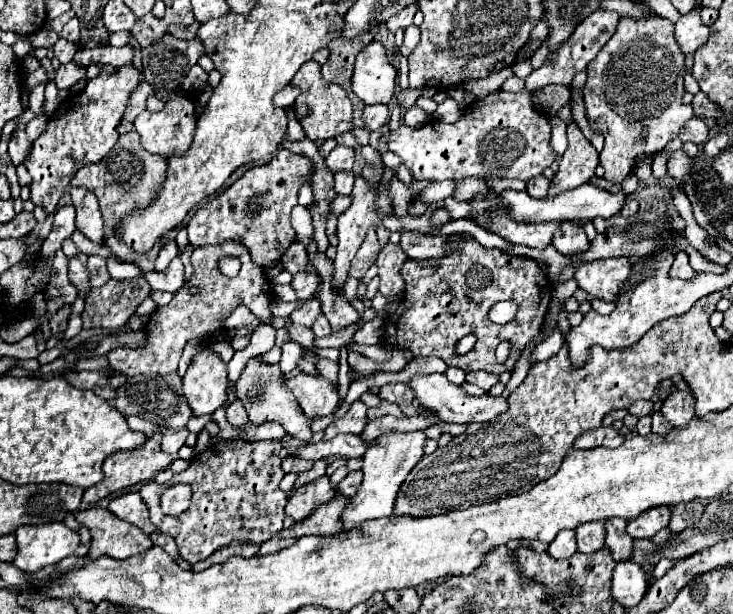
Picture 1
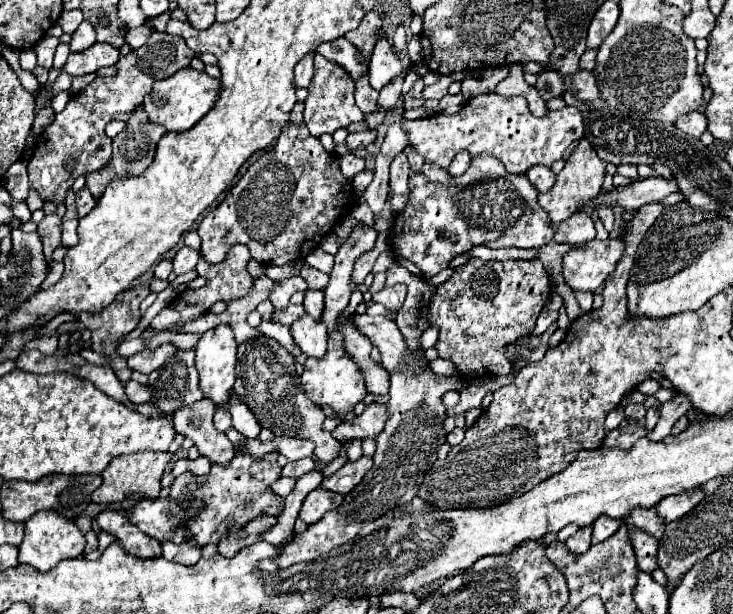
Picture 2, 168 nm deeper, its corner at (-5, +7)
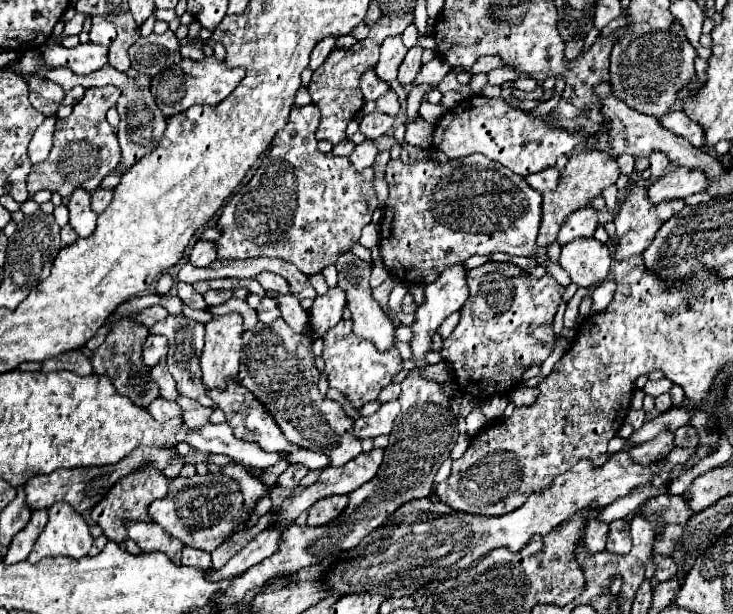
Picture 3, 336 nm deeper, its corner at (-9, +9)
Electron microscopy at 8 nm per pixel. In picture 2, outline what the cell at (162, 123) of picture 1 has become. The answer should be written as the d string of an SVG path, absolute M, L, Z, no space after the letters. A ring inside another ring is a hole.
M184 68L170 78L156 80L152 92L144 96L142 104L152 122L166 126L166 130L170 132L182 132L190 130L202 116L206 116L206 112L216 104L220 90L222 84L218 78L212 78L206 72L198 72L194 68Z

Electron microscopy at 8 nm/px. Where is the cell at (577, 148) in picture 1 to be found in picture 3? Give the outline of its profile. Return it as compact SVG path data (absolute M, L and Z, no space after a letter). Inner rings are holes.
M584 150L576 156L570 156L566 168L560 174L560 184L556 190L542 194L542 224L540 224L540 234L538 234L538 246L548 246L556 240L558 230L562 226L562 222L566 220L568 214L572 214L574 210L586 206L590 200L594 200L596 196L602 194L602 190L610 184L616 182L616 178L620 176L618 164L612 156L608 156L602 150Z

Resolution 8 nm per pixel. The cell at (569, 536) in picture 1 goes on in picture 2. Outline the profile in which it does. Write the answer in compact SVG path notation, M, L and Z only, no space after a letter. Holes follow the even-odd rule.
M586 526L586 528L580 528L574 536L570 536L566 540L566 546L568 546L570 552L582 554L590 548L590 538L592 538L592 526Z

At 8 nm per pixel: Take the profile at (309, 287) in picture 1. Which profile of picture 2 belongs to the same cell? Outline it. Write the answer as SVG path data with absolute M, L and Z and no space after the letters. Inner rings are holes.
M292 276L288 280L280 280L280 282L274 282L270 294L268 294L268 300L272 302L276 308L286 308L288 302L290 302L290 296L298 290L306 290L306 282L302 276Z

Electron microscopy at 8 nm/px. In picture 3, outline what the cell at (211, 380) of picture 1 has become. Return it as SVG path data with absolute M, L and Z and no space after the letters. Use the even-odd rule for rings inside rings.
M236 312L214 316L206 324L206 344L200 366L208 388L226 390L226 382L238 378L242 332L242 316Z

